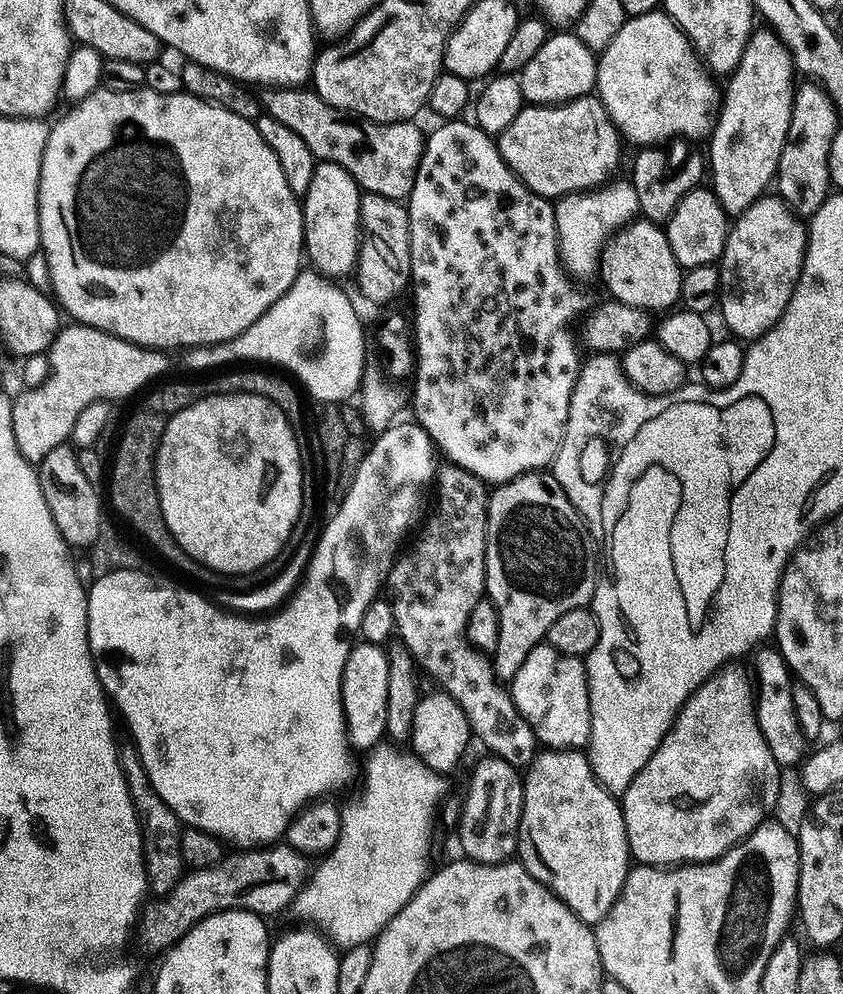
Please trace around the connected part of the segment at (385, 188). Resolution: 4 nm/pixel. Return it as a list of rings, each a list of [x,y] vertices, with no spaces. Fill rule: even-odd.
[[[273,87],[265,92],[268,93],[262,96],[263,111],[269,116],[278,118],[278,122],[290,126],[290,130],[294,130],[294,134],[300,135],[302,142],[306,142],[306,146],[310,146],[310,154],[314,154],[317,161],[342,166],[342,170],[351,174],[364,192],[382,194],[391,200],[407,201],[414,186],[414,178],[424,153],[426,139],[425,133],[423,131],[420,133],[420,128],[416,122],[379,124],[373,120],[357,118],[345,112],[343,108],[330,106],[314,90]]]

